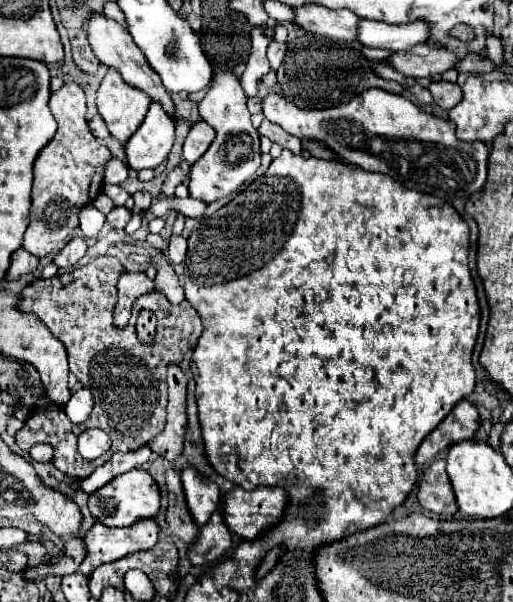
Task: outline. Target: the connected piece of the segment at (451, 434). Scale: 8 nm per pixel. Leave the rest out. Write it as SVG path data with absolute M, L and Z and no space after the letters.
M468 400L458 402L458 406L454 406L454 410L422 440L422 444L416 452L416 458L414 458L416 466L422 468L440 450L446 450L448 446L452 446L456 442L474 438L478 426L480 426L480 418L478 418L476 406Z

